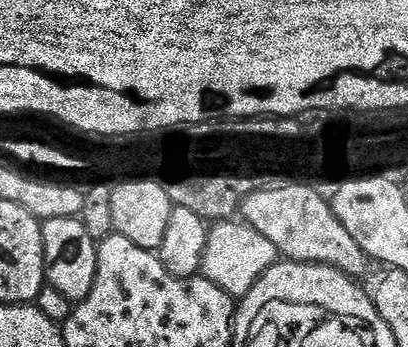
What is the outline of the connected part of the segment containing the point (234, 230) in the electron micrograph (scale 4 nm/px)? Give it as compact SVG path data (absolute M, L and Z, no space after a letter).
M217 222L210 227L207 246L203 254L200 275L215 282L219 290L228 296L246 296L255 282L273 264L278 263L277 247L266 236L259 234L250 224L244 222Z

